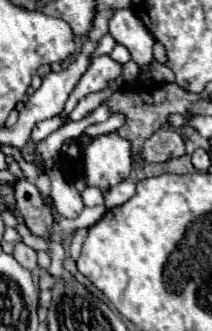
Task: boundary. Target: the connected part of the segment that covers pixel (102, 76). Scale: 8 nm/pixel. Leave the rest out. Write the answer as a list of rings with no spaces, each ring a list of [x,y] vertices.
[[[99,55],[93,59],[91,67],[87,69],[87,73],[81,77],[81,81],[77,83],[75,91],[71,91],[67,103],[65,103],[65,109],[61,113],[61,119],[63,123],[69,121],[69,113],[75,109],[75,105],[87,97],[89,93],[93,91],[101,91],[105,89],[111,81],[115,81],[119,75],[121,75],[121,65],[117,61],[113,61],[109,55]]]

